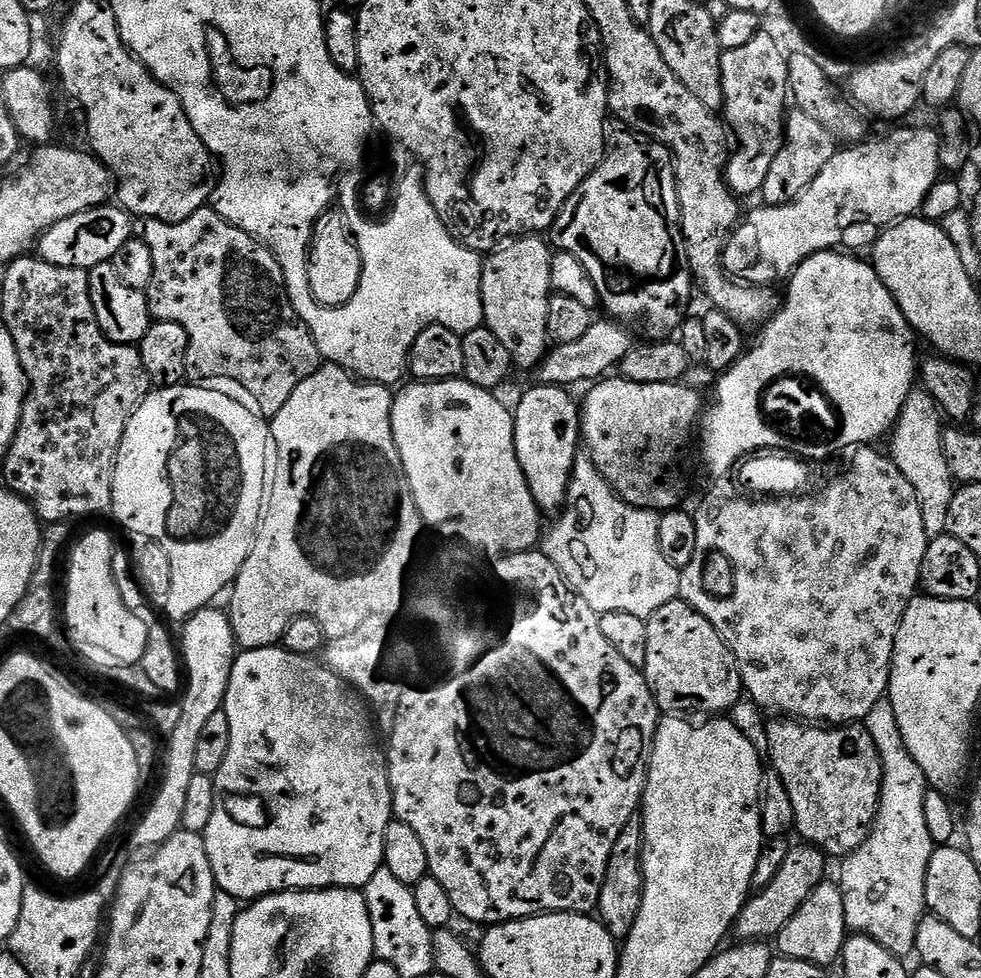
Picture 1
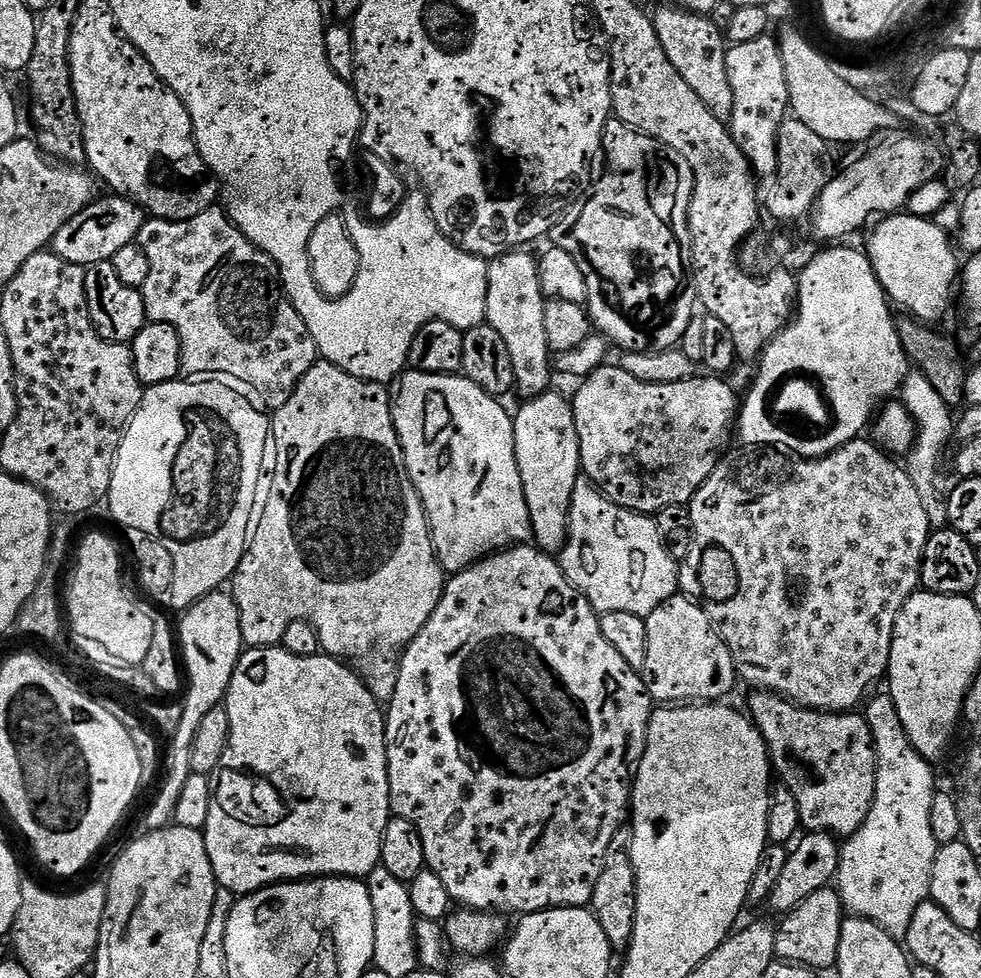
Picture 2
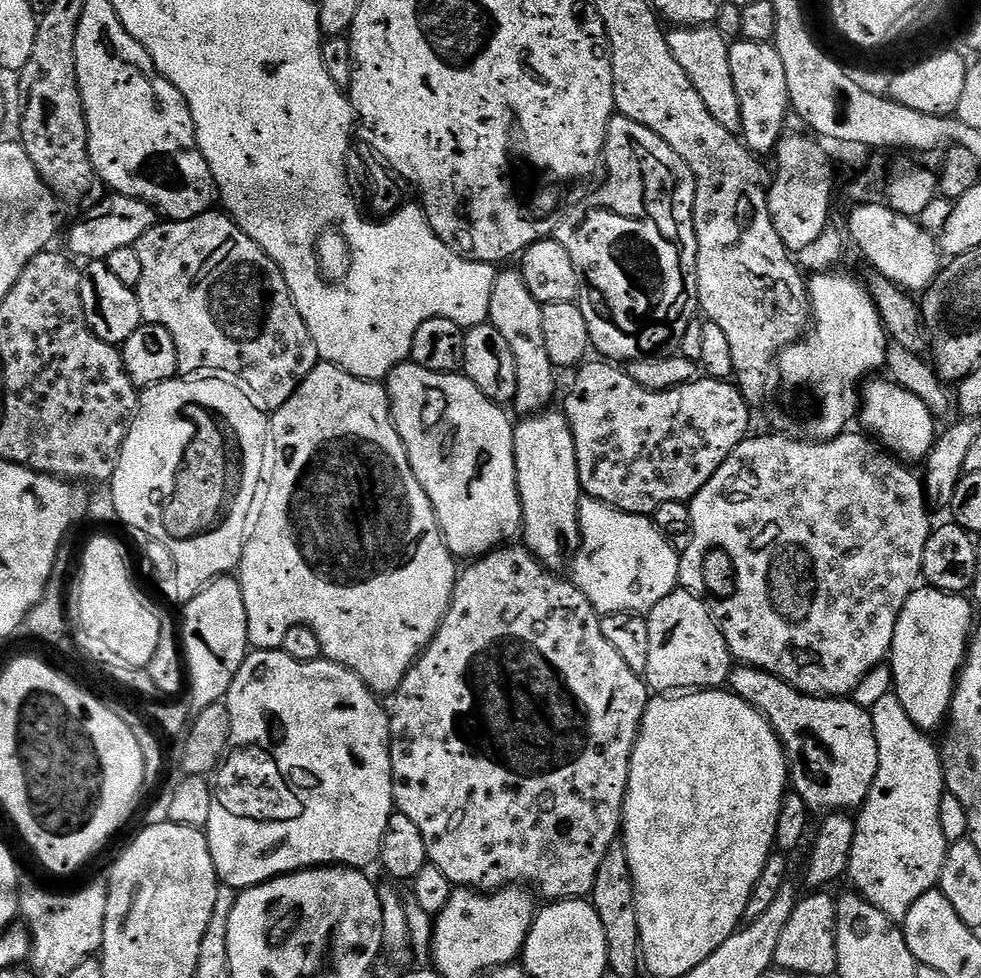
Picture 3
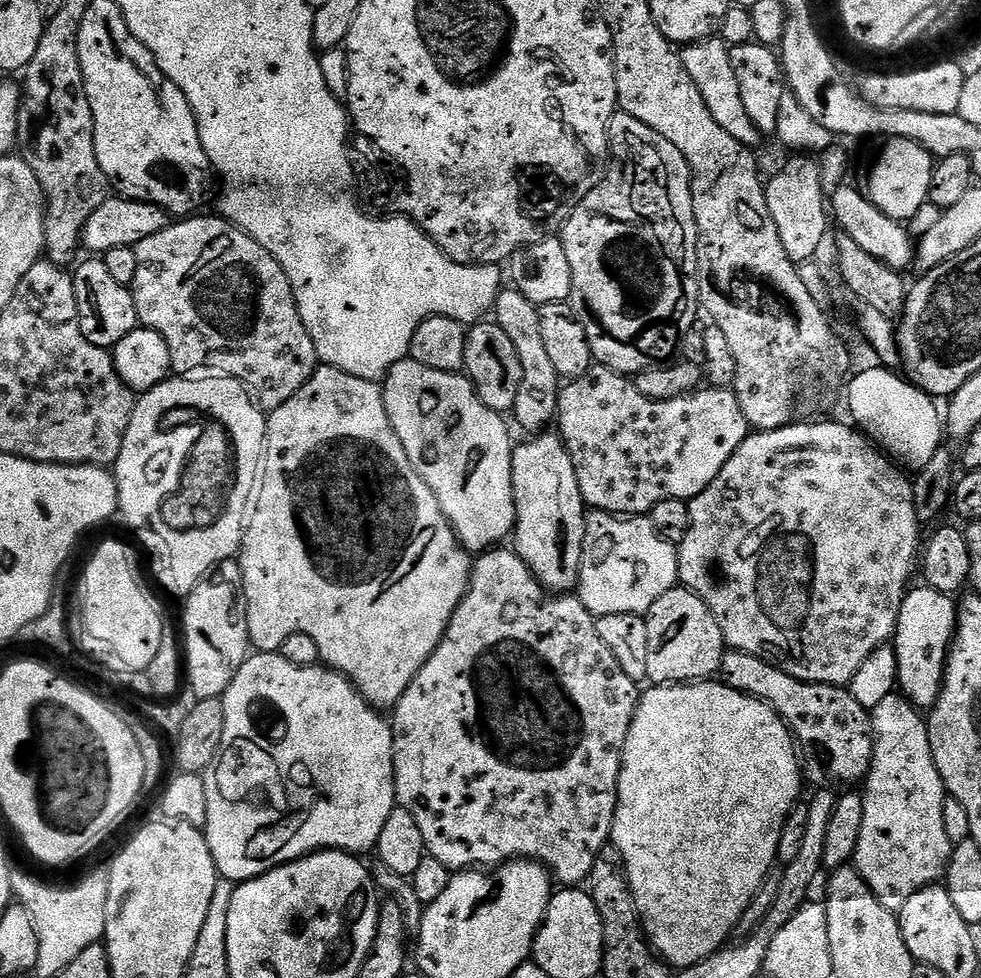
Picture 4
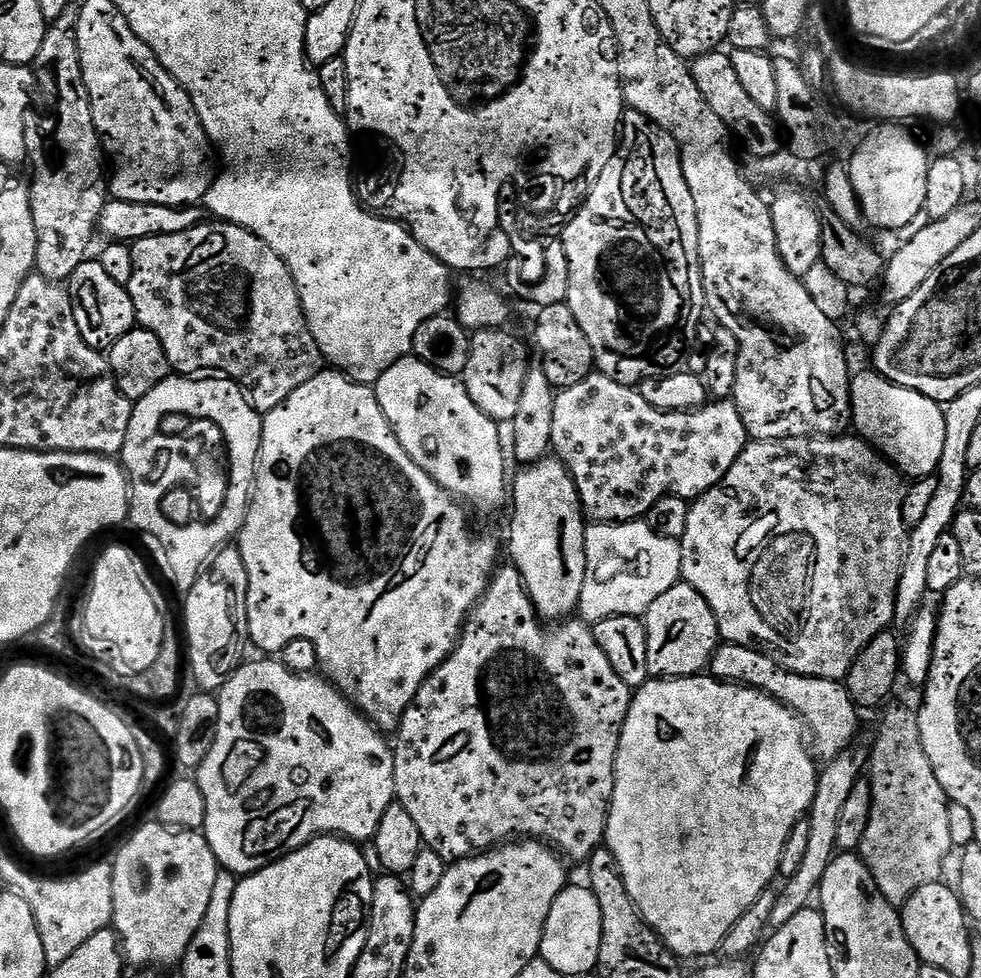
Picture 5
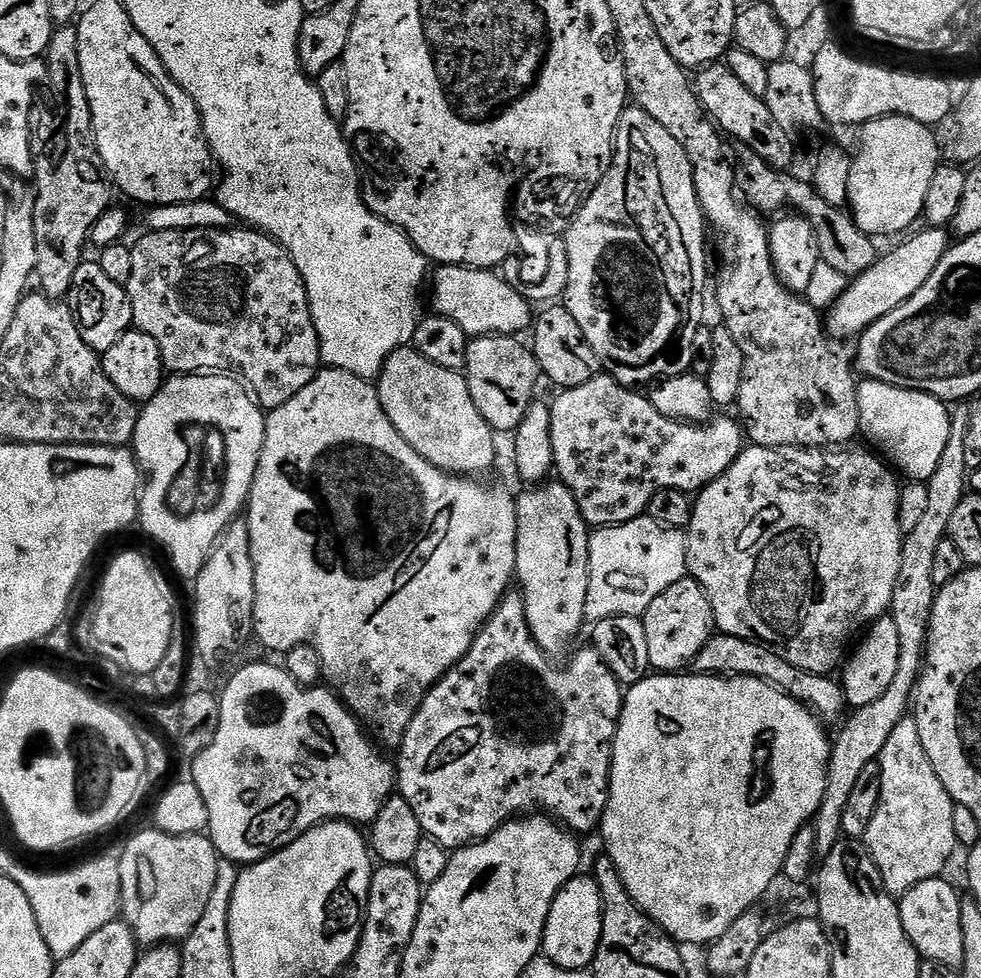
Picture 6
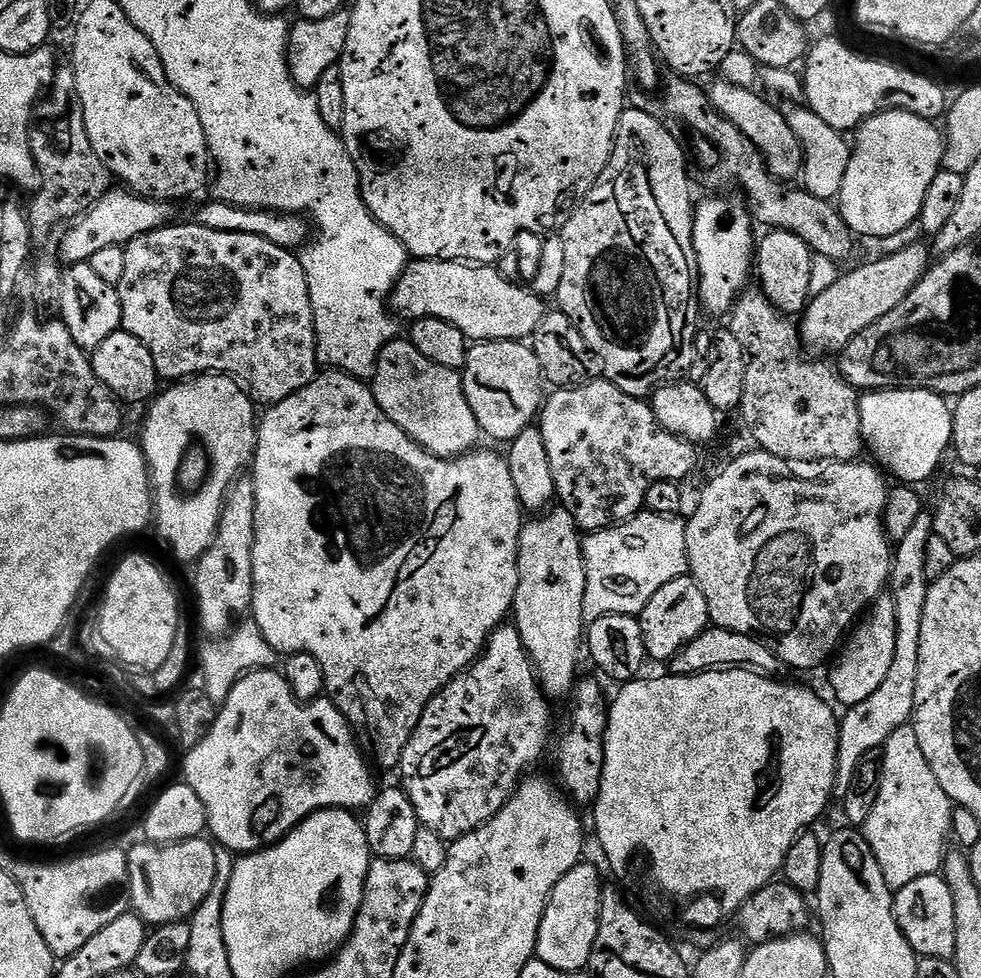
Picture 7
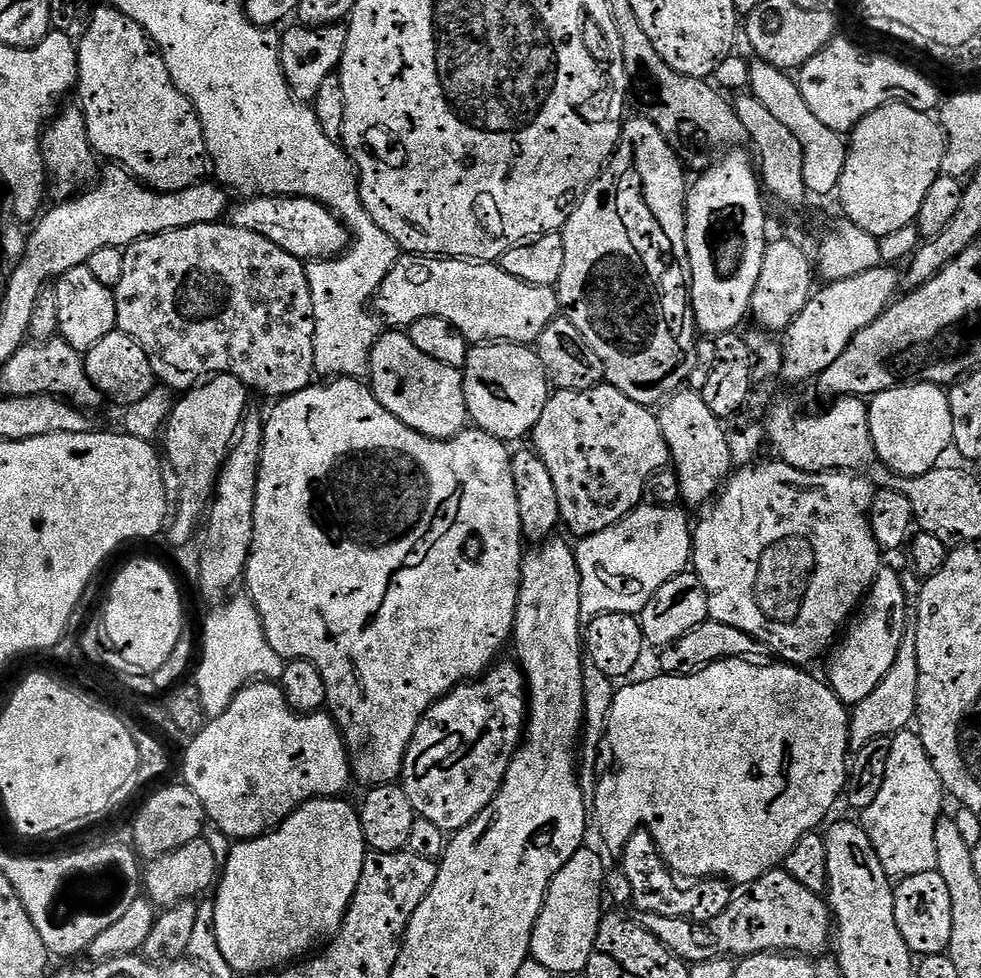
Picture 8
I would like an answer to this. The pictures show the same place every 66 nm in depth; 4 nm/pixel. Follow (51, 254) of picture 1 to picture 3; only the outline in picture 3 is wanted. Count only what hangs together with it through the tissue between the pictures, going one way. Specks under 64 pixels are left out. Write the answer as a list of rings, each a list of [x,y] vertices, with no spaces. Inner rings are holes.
[[[108,194],[105,200],[99,200],[91,205],[93,208],[81,220],[73,222],[72,229],[68,232],[67,251],[73,257],[81,256],[81,261],[84,262],[107,261],[108,256],[114,254],[114,250],[122,250],[122,246],[134,246],[140,241],[142,234],[146,234],[146,230],[158,223],[157,209],[144,200],[119,194]]]

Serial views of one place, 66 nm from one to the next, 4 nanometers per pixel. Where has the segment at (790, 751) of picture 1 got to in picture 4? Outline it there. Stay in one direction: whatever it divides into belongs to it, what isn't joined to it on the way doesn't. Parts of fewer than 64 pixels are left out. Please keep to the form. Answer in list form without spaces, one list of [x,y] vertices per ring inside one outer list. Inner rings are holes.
[[[735,650],[725,651],[718,676],[728,688],[761,700],[779,714],[792,734],[803,779],[809,780],[813,789],[836,786],[832,784],[852,786],[855,780],[867,777],[872,764],[872,717],[847,687],[802,682],[754,654]]]

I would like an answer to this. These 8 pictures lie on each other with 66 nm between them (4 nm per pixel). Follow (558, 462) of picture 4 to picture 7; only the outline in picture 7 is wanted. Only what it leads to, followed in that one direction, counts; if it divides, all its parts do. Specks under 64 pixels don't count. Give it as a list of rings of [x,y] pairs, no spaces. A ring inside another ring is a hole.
[[[553,507],[525,523],[520,529],[516,565],[520,581],[514,605],[514,627],[532,659],[545,696],[571,697],[578,683],[576,667],[586,640],[586,566],[582,533],[565,508]]]

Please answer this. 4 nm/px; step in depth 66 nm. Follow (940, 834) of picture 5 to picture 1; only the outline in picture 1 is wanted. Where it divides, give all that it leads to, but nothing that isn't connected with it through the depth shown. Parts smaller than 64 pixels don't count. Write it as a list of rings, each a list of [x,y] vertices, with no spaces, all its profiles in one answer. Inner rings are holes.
[[[887,698],[880,700],[878,706],[870,710],[870,714],[862,724],[878,746],[884,777],[878,814],[874,818],[866,842],[862,842],[858,850],[854,850],[839,861],[838,883],[842,890],[842,906],[846,906],[846,922],[853,933],[872,936],[895,956],[908,958],[908,955],[911,957],[915,953],[918,926],[924,920],[928,906],[926,870],[930,866],[934,847],[930,829],[926,827],[926,794],[930,789],[927,778],[922,774],[922,766],[918,766],[918,762],[910,758],[910,750],[906,750],[906,742],[902,742],[902,730],[898,730],[898,717],[894,714],[894,706]]]

